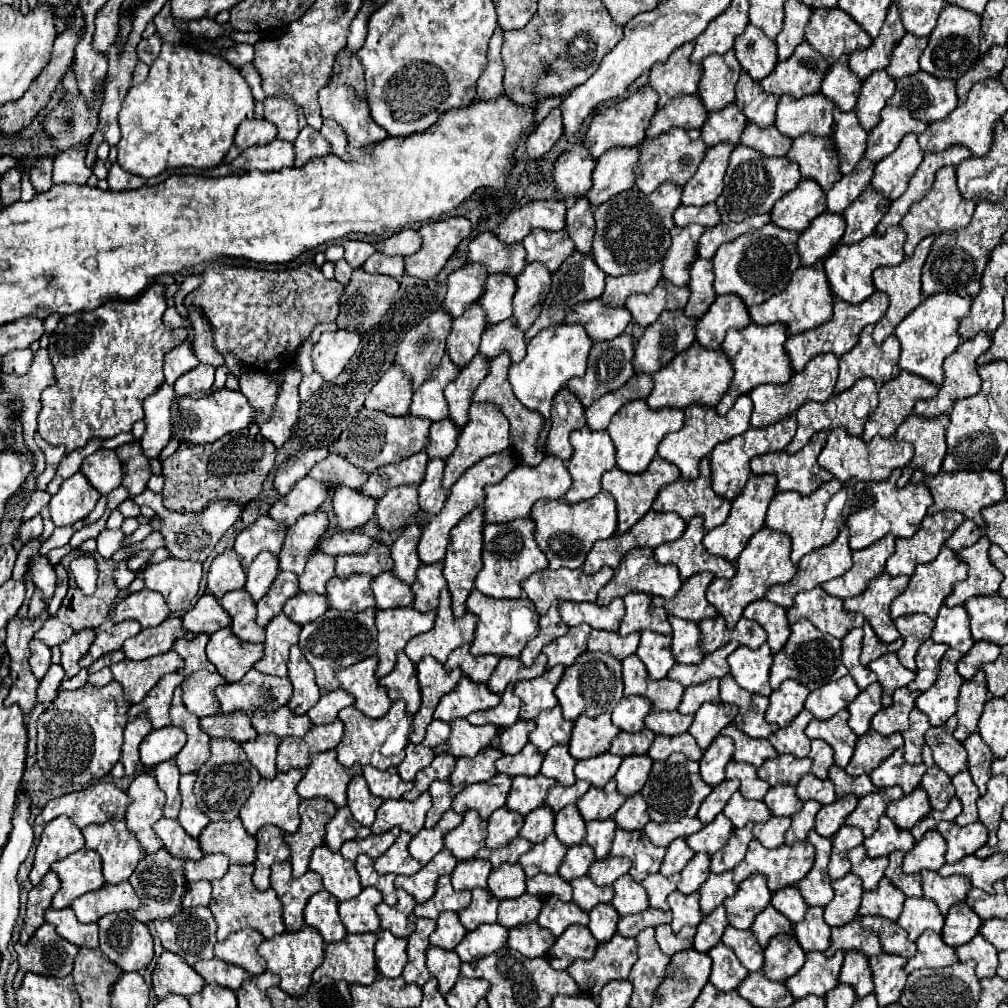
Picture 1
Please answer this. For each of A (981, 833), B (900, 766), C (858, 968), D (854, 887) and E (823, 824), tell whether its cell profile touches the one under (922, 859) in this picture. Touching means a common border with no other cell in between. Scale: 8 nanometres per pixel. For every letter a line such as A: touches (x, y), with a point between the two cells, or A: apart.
A: touches (945, 843)
B: apart
C: apart
D: apart
E: apart

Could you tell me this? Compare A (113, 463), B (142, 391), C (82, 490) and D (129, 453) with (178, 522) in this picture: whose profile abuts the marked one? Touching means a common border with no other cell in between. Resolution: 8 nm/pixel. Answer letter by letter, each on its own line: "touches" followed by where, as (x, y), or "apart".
A: apart
B: apart
C: apart
D: touches (145, 488)

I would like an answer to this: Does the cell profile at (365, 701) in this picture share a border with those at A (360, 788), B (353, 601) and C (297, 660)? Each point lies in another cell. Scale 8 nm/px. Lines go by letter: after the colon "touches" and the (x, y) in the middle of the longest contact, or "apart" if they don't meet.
A: apart
B: apart
C: apart

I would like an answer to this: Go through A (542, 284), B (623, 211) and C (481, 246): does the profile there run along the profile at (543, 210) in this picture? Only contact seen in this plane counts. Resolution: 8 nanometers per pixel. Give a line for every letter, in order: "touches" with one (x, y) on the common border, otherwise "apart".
A: apart
B: apart
C: touches (505, 243)

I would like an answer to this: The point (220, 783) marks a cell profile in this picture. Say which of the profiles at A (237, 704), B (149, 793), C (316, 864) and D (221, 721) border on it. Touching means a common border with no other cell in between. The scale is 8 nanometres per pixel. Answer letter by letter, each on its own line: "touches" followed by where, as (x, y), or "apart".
A: apart
B: apart
C: apart
D: touches (226, 740)

